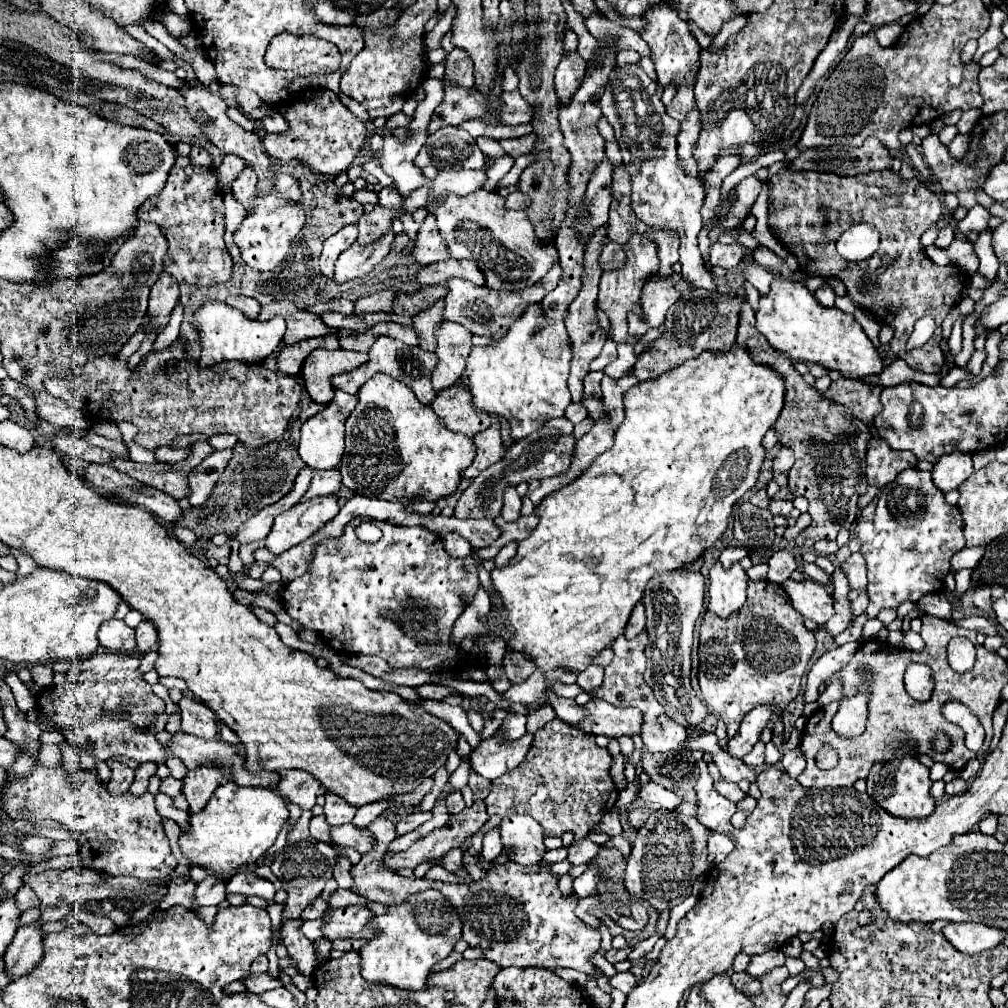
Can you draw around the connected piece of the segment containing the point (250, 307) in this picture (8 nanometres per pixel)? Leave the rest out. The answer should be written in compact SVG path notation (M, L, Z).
M236 294L236 296L226 298L226 304L242 310L250 320L256 320L258 314L260 314L260 310L262 310L262 306L254 298L248 298L248 296L242 296L242 294Z

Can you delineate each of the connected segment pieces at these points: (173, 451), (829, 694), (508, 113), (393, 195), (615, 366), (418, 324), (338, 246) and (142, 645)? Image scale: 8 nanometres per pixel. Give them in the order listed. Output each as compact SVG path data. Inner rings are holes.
M188 444L186 448L166 448L166 446L162 446L162 448L158 448L154 454L156 454L158 462L168 462L168 464L172 464L172 462L182 462L182 460L186 460L190 448L192 448L192 444Z
M838 682L826 686L826 690L824 690L824 692L820 694L820 698L818 698L818 704L820 704L820 706L826 706L826 704L836 702L836 700L842 700L842 686L840 686Z
M518 90L502 94L502 122L504 124L528 124L534 116L534 108L520 96Z
M382 188L378 192L378 202L380 206L398 206L398 202L402 202L402 196L396 188Z
M618 346L618 358L604 368L608 376L624 376L632 366L636 364L636 354L634 346Z
M438 300L430 310L426 310L426 314L418 314L418 318L414 318L414 330L418 334L420 340L420 348L434 352L436 350L436 338L434 338L434 330L438 324L442 324L444 316L444 302Z
M350 224L324 242L324 250L320 256L320 272L324 278L330 278L334 274L334 264L336 264L338 256L354 244L356 236L358 236L358 230L354 224Z
M140 622L140 626L136 628L136 656L152 652L156 648L156 640L158 634L154 634L154 626L150 626L150 622Z

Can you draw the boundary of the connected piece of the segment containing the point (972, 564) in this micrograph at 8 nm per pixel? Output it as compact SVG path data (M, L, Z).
M986 546L960 550L960 552L954 556L954 560L952 560L952 570L954 570L954 572L958 572L958 570L962 570L962 568L976 570L976 566L980 564L978 560L982 560L982 556L984 556L984 550L986 550Z

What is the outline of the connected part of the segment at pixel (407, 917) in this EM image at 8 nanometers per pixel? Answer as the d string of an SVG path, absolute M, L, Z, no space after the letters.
M426 890L408 896L402 904L388 906L386 914L374 916L374 926L380 932L360 948L362 976L368 982L384 982L404 990L426 988L430 968L446 958L454 944L462 938L462 922L456 908L438 892Z

